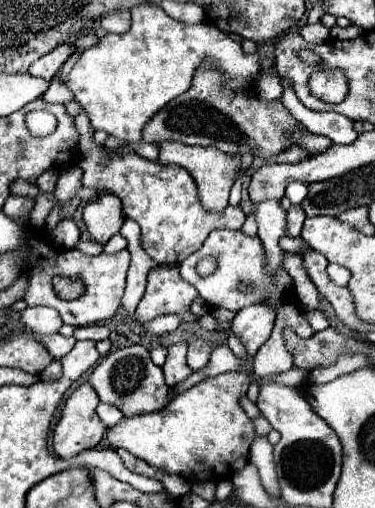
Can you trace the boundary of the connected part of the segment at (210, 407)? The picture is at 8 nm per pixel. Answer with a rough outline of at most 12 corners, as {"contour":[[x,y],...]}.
{"contour":[[225,372],[107,428],[111,448],[197,480],[231,480],[255,438]]}

